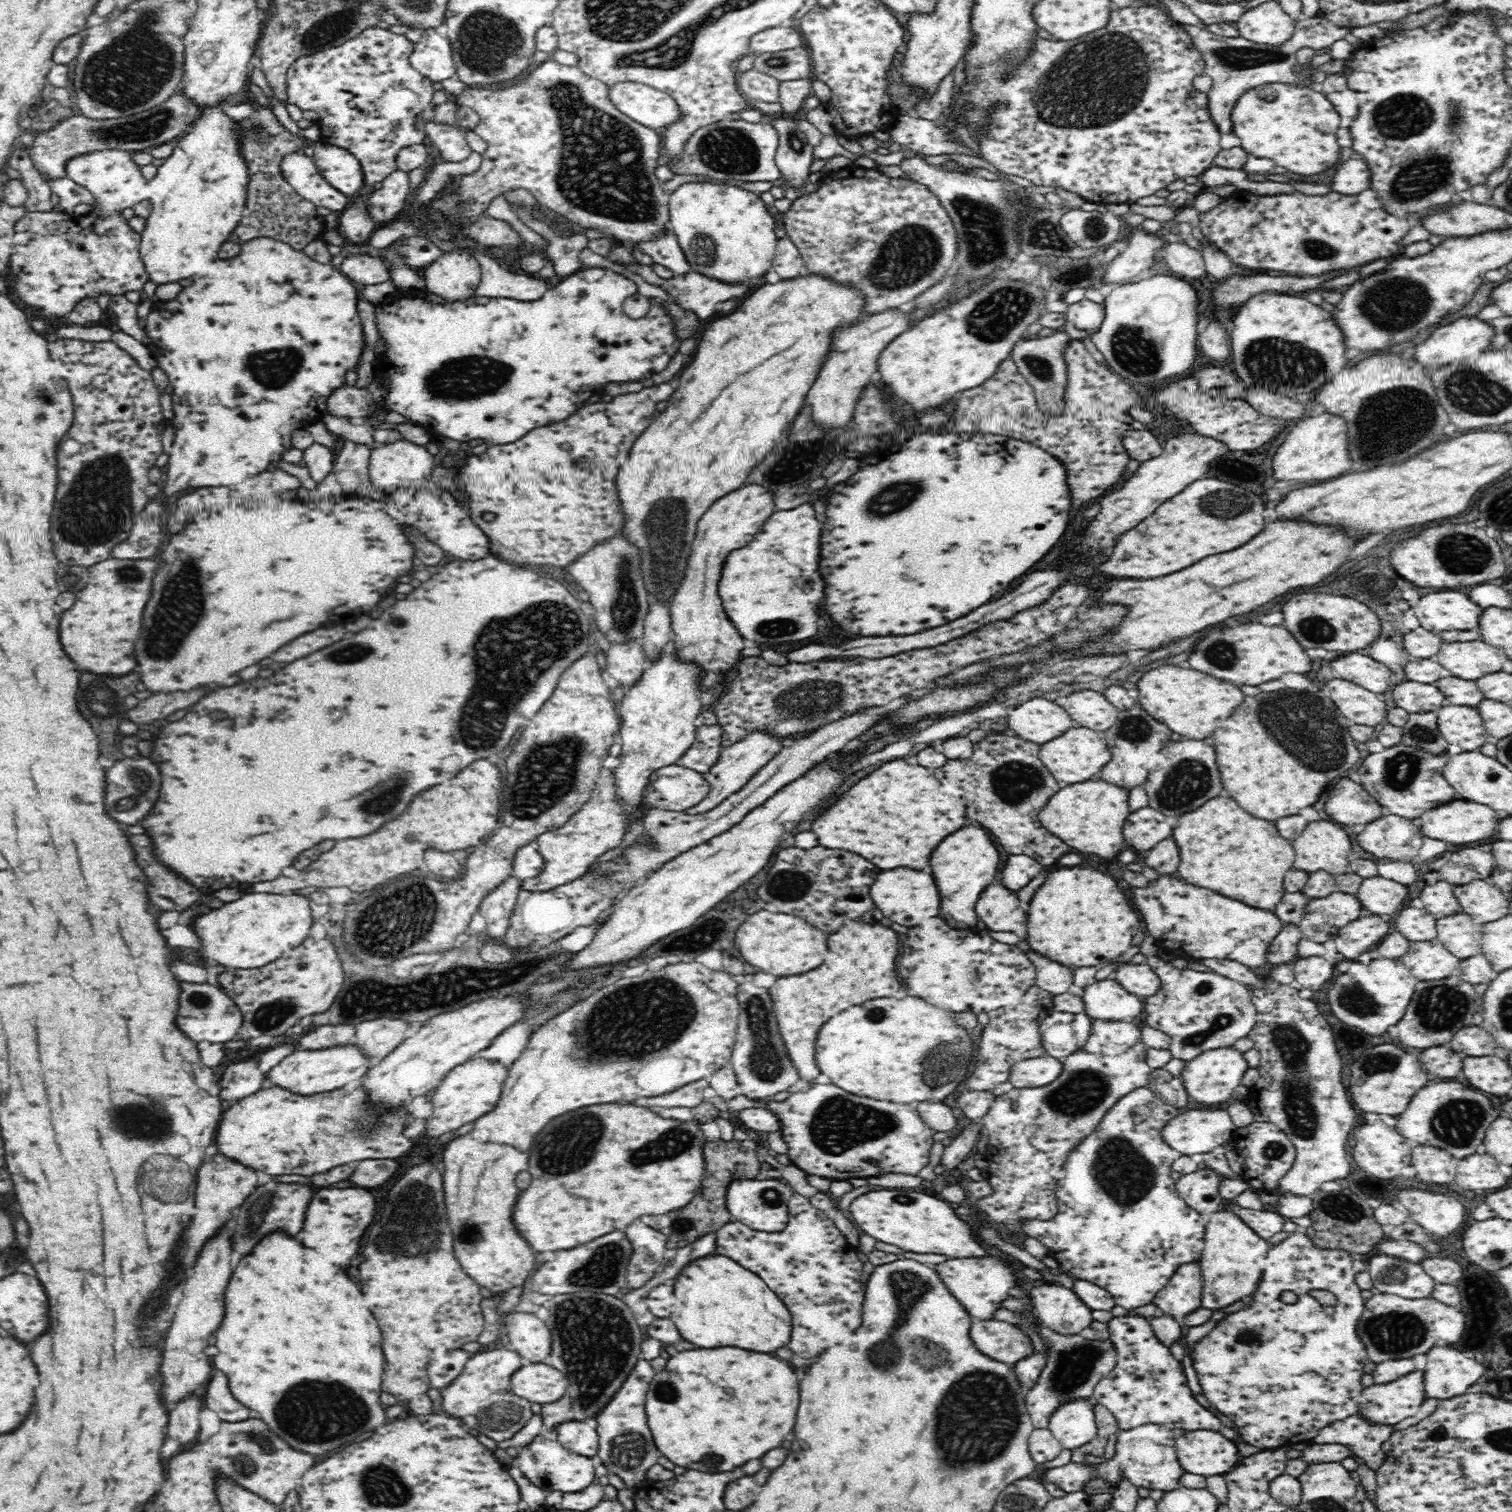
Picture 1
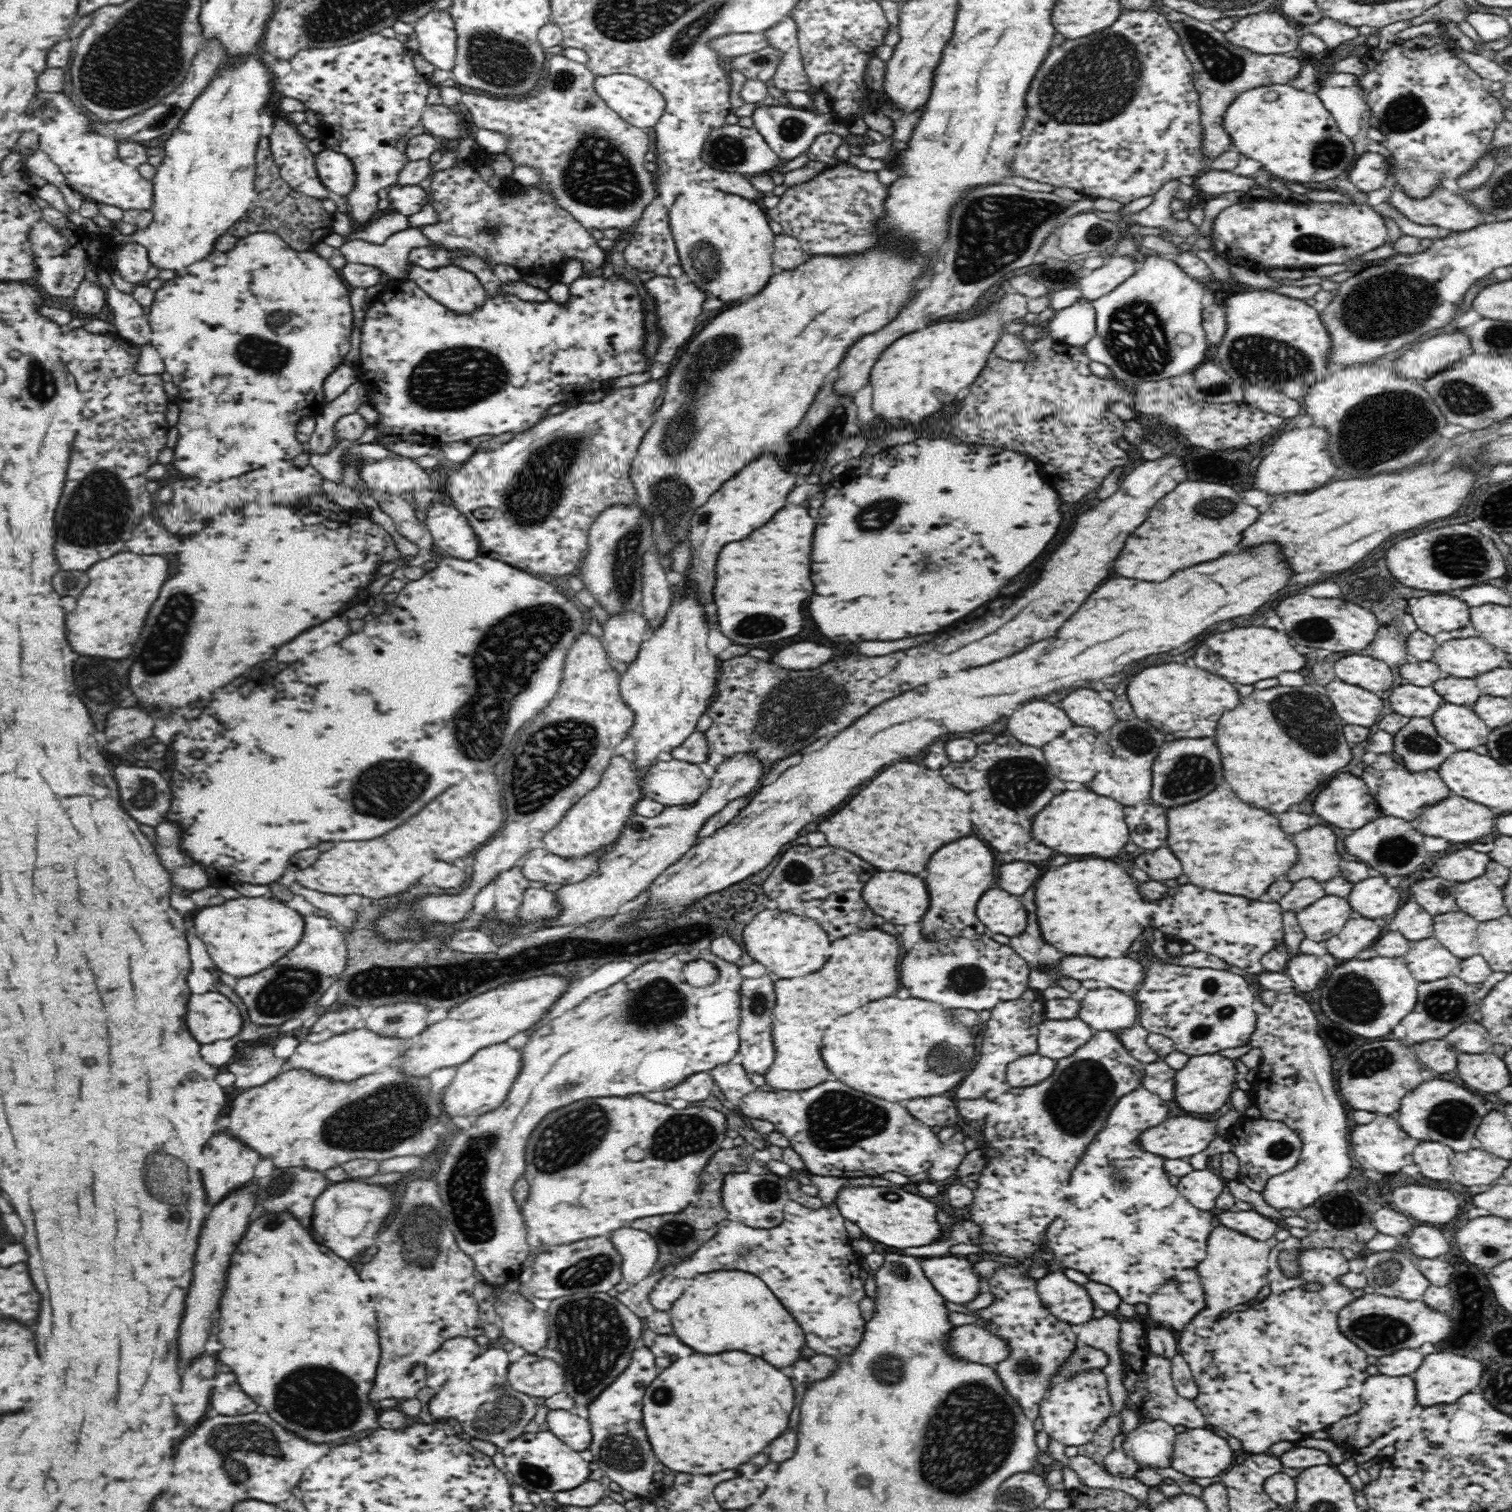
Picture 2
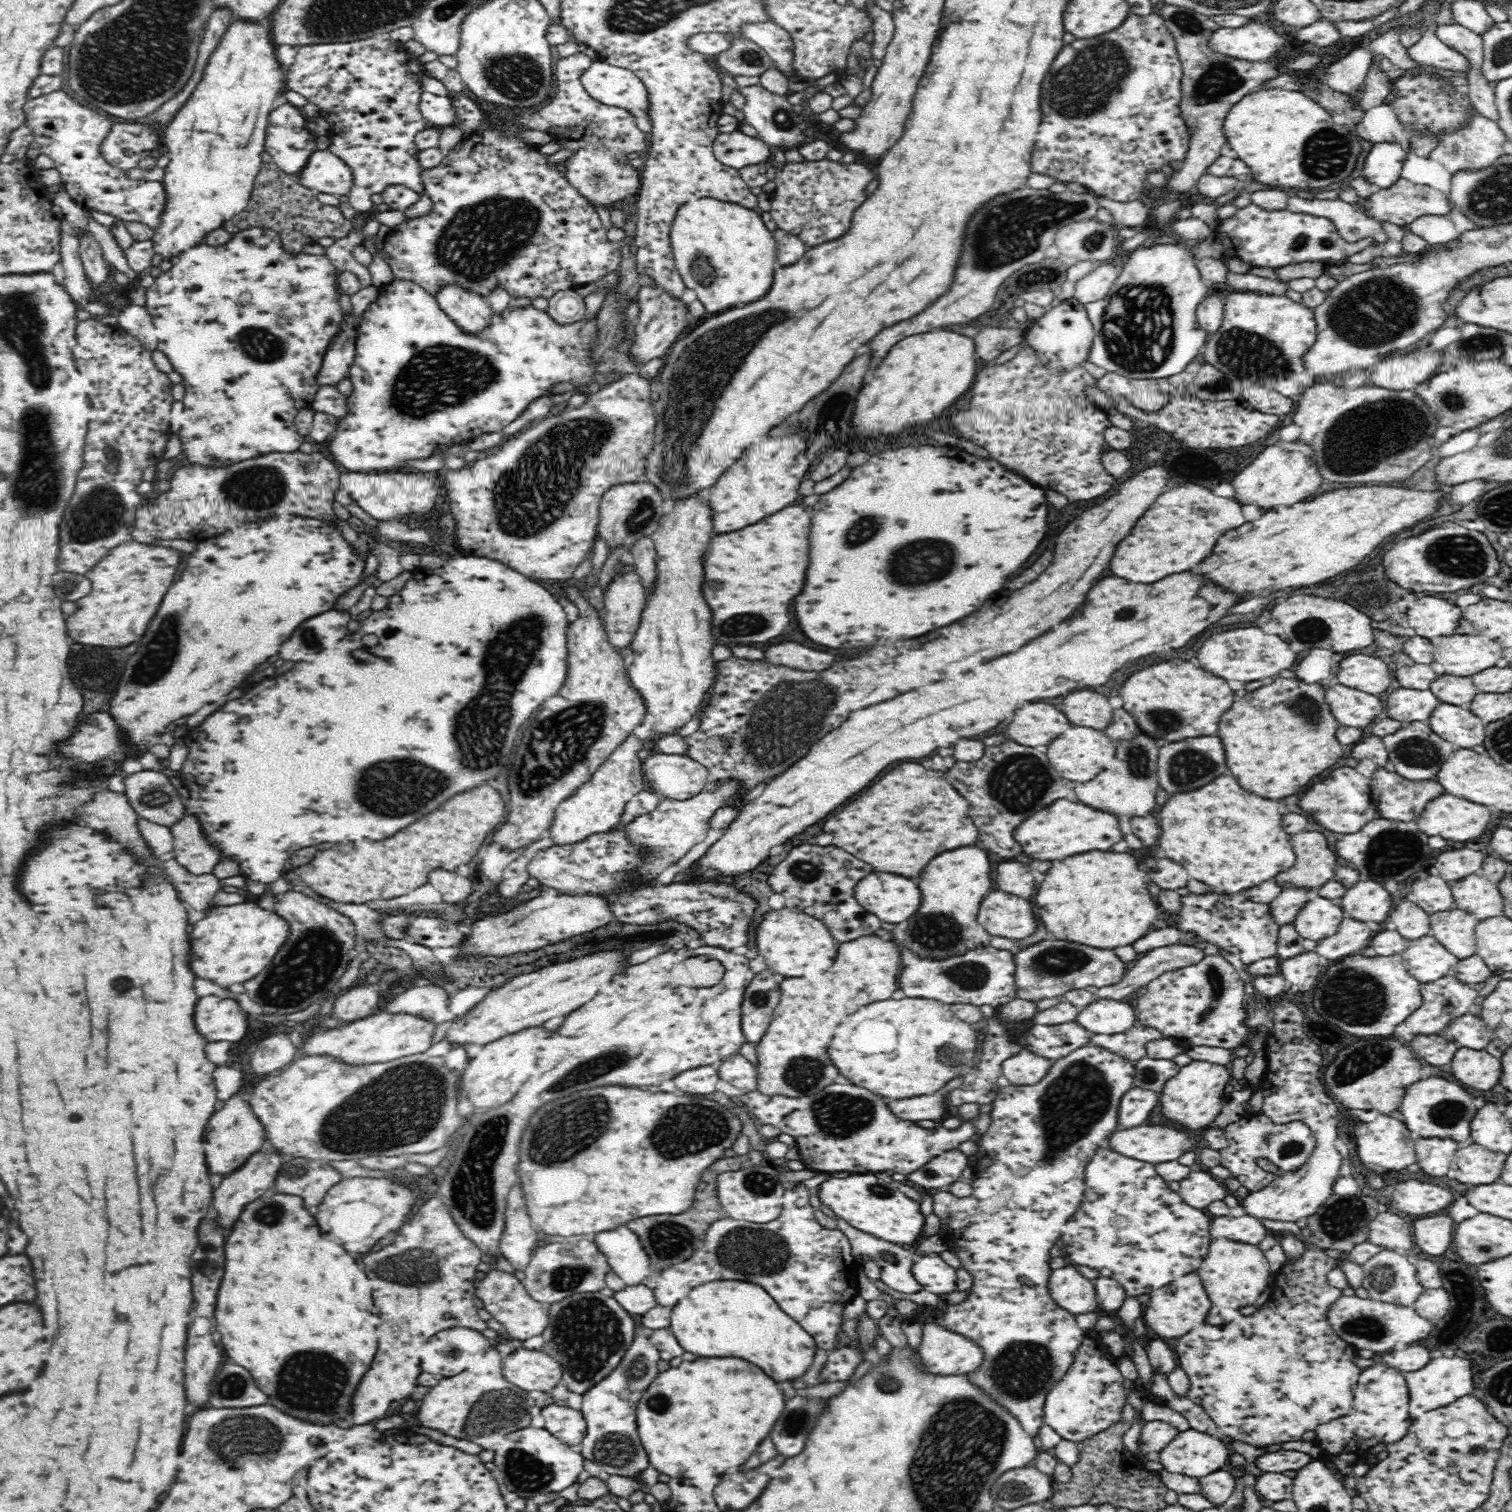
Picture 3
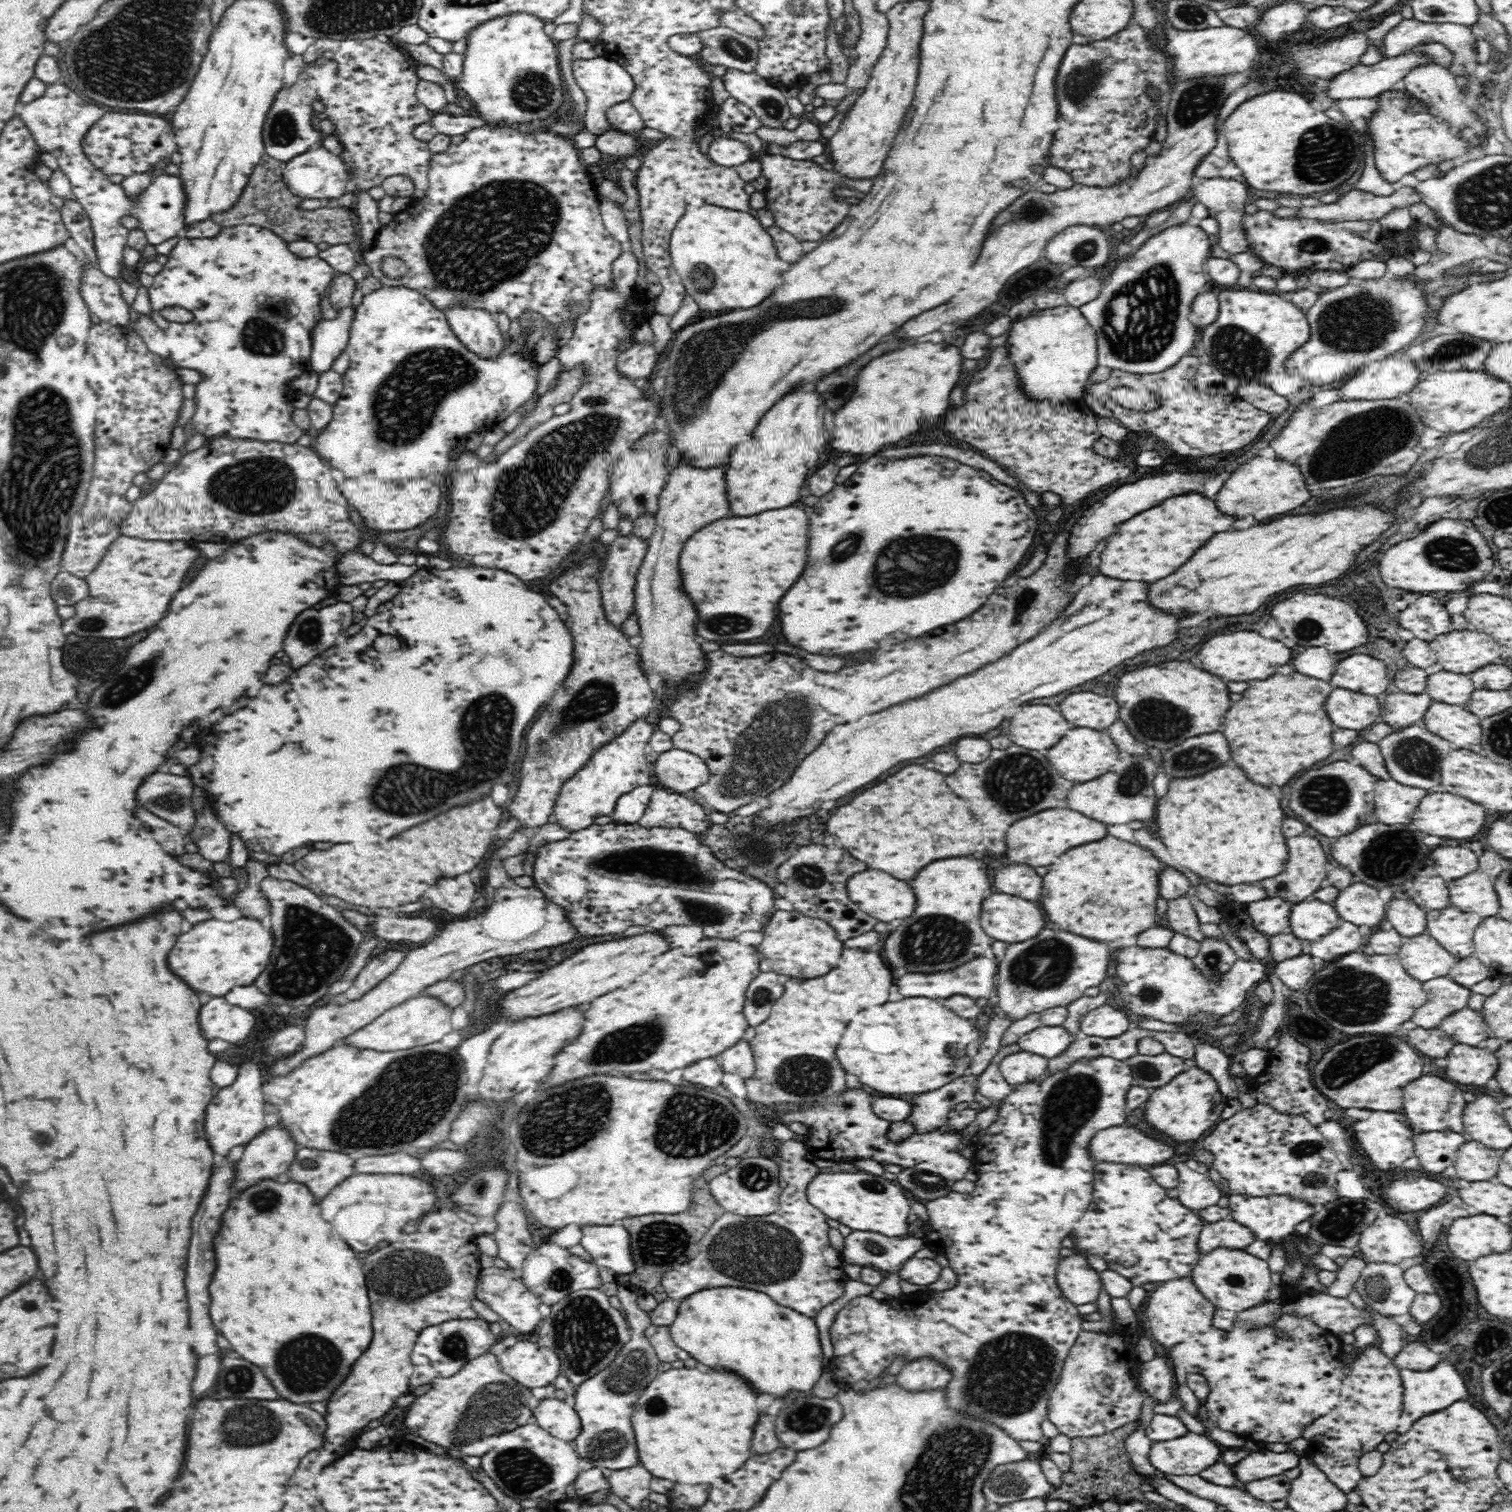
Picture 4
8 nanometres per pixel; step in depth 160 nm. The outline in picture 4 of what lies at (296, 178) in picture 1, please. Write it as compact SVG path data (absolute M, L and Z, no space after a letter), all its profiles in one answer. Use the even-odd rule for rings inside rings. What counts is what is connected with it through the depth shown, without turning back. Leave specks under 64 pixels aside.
M321 57L312 63L302 64L296 81L280 88L266 114L262 128L265 152L284 163L292 160L294 156L320 145L320 130L312 125L312 117L316 114L312 104L316 100L330 97L339 82L338 63L332 59Z

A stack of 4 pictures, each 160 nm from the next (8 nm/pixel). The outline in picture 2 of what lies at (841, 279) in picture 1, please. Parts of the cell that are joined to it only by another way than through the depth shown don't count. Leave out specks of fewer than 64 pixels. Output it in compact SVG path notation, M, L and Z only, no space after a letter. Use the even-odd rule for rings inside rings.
M839 162L834 166L826 167L808 181L788 185L782 195L779 196L777 205L766 210L768 216L781 224L783 233L796 237L808 256L816 255L854 255L854 252L862 252L868 246L874 244L874 220L884 216L884 200L888 196L888 187L878 181L874 171L863 171L856 165Z

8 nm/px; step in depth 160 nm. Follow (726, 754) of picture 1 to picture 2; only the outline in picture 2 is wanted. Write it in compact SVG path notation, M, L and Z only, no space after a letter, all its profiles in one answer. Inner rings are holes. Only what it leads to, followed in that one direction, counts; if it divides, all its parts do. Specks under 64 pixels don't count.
M740 754L724 761L710 779L710 786L694 803L666 806L656 816L630 815L618 840L603 856L600 868L594 876L582 882L558 888L556 893L556 916L546 916L546 922L534 922L537 929L557 926L585 926L600 917L614 918L618 909L634 900L642 890L662 876L672 864L676 864L701 838L702 825L717 812L721 812L732 800L750 796L760 787L765 774L763 765L751 754Z

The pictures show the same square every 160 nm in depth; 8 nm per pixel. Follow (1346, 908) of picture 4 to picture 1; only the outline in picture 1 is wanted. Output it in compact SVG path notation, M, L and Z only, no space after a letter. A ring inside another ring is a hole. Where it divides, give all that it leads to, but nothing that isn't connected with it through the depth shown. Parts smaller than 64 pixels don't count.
M1374 876L1363 880L1356 896L1365 913L1395 916L1398 911L1406 907L1404 900L1408 896L1408 887L1394 880Z

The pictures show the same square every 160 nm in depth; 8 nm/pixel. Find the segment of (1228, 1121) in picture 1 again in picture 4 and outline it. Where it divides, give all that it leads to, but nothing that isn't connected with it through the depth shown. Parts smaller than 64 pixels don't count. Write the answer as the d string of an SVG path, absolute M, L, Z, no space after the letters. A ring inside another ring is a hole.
M1124 1125L1098 1131L1088 1144L1094 1162L1149 1166L1172 1158L1174 1146Z

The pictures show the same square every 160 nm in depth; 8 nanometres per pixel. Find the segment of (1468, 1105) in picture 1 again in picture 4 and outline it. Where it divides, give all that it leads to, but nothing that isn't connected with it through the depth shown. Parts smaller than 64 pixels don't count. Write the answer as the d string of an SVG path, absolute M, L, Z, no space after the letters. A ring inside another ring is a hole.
M1422 1076L1420 1080L1414 1080L1414 1084L1408 1084L1404 1088L1404 1114L1406 1122L1414 1130L1414 1134L1432 1131L1452 1131L1463 1133L1463 1112L1466 1106L1464 1092L1438 1076Z

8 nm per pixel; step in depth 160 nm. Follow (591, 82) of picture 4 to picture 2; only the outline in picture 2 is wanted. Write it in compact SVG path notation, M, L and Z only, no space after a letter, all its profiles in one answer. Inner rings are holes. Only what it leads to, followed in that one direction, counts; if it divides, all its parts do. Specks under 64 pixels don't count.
M614 72L606 76L596 74L594 76L594 91L612 109L615 110L626 122L632 126L650 129L656 126L660 116L664 114L666 101L648 81L642 80L626 72Z

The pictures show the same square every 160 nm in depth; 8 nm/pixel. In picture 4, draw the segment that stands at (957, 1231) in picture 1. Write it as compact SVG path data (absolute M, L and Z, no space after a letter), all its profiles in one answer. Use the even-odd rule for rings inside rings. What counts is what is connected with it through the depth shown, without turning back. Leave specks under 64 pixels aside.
M862 1170L818 1172L806 1186L806 1197L828 1219L836 1220L852 1231L878 1232L888 1237L904 1237L908 1232L908 1195L898 1184L883 1175Z

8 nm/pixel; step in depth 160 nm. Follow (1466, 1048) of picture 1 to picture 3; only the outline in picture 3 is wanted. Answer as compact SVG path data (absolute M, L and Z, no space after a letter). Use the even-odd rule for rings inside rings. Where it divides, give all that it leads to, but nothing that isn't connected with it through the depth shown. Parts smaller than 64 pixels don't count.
M1463 1014L1454 1018L1446 1028L1442 1028L1440 1034L1452 1040L1458 1048L1466 1046L1472 1050L1482 1050L1492 1040L1490 1028L1478 1016L1471 1014Z

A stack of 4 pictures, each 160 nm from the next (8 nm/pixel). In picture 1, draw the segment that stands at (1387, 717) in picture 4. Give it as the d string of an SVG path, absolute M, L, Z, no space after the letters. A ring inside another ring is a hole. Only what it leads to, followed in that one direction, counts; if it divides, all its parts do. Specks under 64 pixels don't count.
M1405 681L1393 687L1392 698L1396 707L1409 713L1436 712L1451 702L1432 684Z

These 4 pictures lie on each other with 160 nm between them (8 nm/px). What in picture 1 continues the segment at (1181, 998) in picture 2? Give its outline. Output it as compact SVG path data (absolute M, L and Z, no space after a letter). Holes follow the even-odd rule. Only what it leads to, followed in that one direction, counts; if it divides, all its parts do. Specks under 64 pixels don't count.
M1145 936L1139 952L1144 954L1146 964L1158 975L1158 990L1152 996L1143 998L1142 1024L1165 1032L1171 1038L1169 1051L1174 1058L1192 1060L1196 1056L1222 1047L1230 1047L1241 1038L1246 1038L1257 1024L1258 1011L1252 1002L1252 991L1237 980L1220 976L1212 971L1196 971L1188 968L1178 968L1156 955L1158 944L1151 936Z

